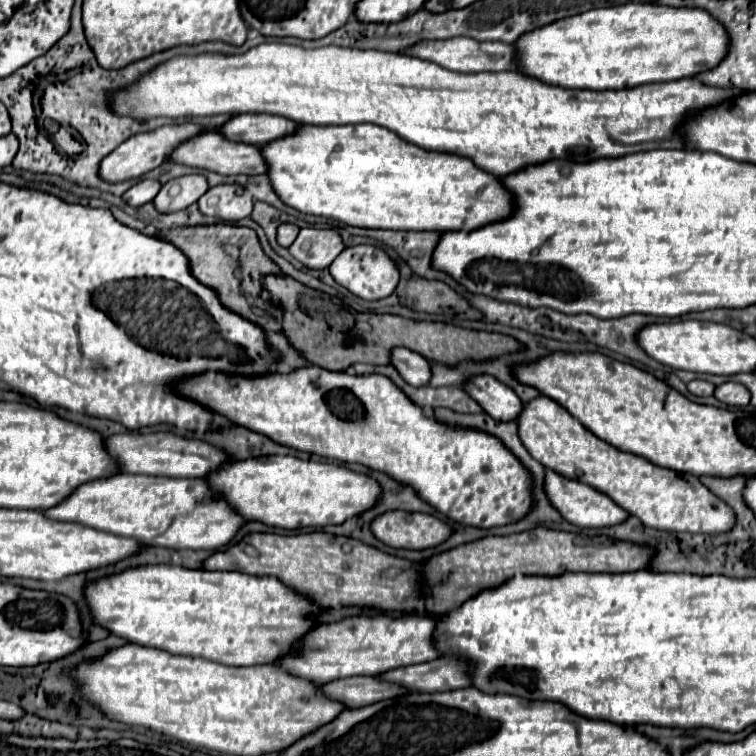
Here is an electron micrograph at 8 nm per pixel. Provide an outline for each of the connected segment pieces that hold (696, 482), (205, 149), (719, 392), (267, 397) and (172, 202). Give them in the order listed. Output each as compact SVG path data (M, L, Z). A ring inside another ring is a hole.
M538 397L526 403L518 417L518 427L522 443L546 469L606 493L630 515L636 515L646 527L706 535L718 535L734 529L734 511L730 511L720 497L714 497L714 493L710 493L698 477L658 467L640 455L616 449L588 431L574 415L550 397Z
M200 133L198 137L186 139L184 143L180 143L178 147L172 149L172 153L166 157L166 161L208 169L208 171L214 171L220 175L260 175L260 173L266 173L266 163L262 159L258 147L248 145L248 143L226 141L218 133Z
M722 383L716 387L714 397L726 405L748 405L750 403L750 391L740 383Z
M302 367L302 369L296 369L294 373L288 373L288 375L282 375L282 373L272 373L272 375L266 375L266 377L252 377L252 379L244 379L244 377L228 377L228 375L218 375L218 373L206 373L206 375L198 375L194 379L186 379L182 383L178 383L178 391L198 403L202 403L204 407L210 407L212 411L228 417L232 423L236 425L242 425L246 429L252 429L256 433L262 433L270 439L274 439L276 443L280 445L286 445L286 447L294 447L298 451L308 451L308 453L316 453L316 455L322 455L322 457L328 457L328 459L334 459L334 461L342 461L342 463L360 463L368 469L374 469L374 471L380 471L388 477L392 477L394 481L402 483L402 485L408 485L412 487L420 499L424 499L426 503L430 503L434 509L438 509L442 515L446 515L448 519L456 521L456 523L462 523L462 525L472 525L472 527L480 527L480 529L492 529L492 527L502 527L502 525L510 525L510 523L516 523L518 519L526 517L532 509L534 509L534 493L532 493L532 487L534 487L534 477L532 473L522 465L522 461L502 443L502 439L498 439L496 435L490 435L486 431L480 431L480 429L472 429L472 427L462 427L462 425L452 425L452 423L444 423L444 421L438 421L436 417L428 417L424 415L422 407L418 407L416 403L410 401L410 397L392 383L392 379L384 377L384 375L350 375L350 373L338 373L338 371L326 371L322 367Z
M184 175L162 185L152 203L158 213L174 213L196 203L206 191L208 183L202 175Z

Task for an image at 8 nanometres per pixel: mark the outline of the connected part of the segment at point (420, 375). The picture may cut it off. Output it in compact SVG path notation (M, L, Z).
M398 347L392 351L392 365L398 369L398 373L406 379L406 383L414 385L414 387L424 387L430 383L432 377L432 367L430 363L404 347Z

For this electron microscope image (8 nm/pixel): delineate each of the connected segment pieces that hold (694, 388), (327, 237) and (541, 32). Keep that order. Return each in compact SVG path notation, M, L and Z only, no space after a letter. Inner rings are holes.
M694 379L688 383L688 391L692 395L712 395L714 391L714 385L708 383L708 381L700 381L700 379Z
M306 227L306 229L300 229L296 241L290 245L288 251L290 251L290 255L294 259L298 259L302 265L306 265L310 269L326 269L338 257L338 253L342 249L344 249L344 243L342 243L342 239L340 239L340 235L336 231L332 231L332 229L310 229L310 227Z
M632 3L592 9L520 35L514 63L522 75L566 89L626 89L708 71L726 55L726 43L726 29L702 9Z

